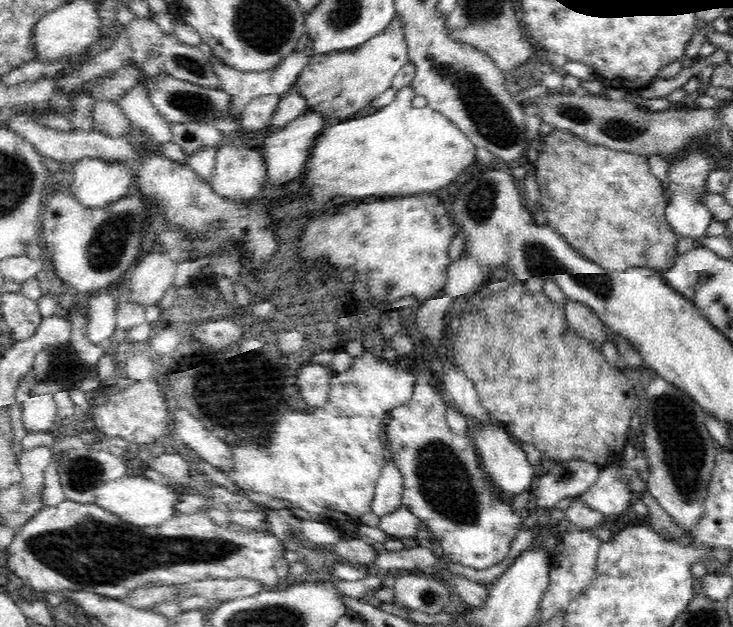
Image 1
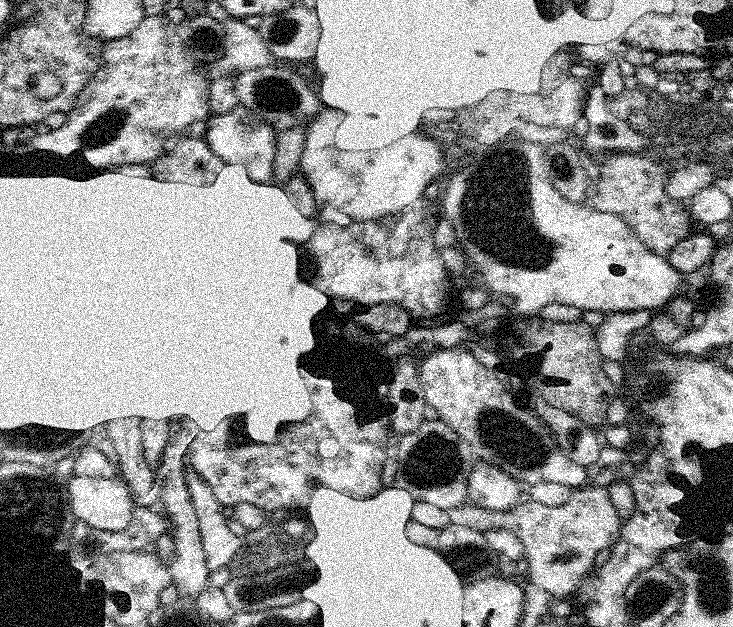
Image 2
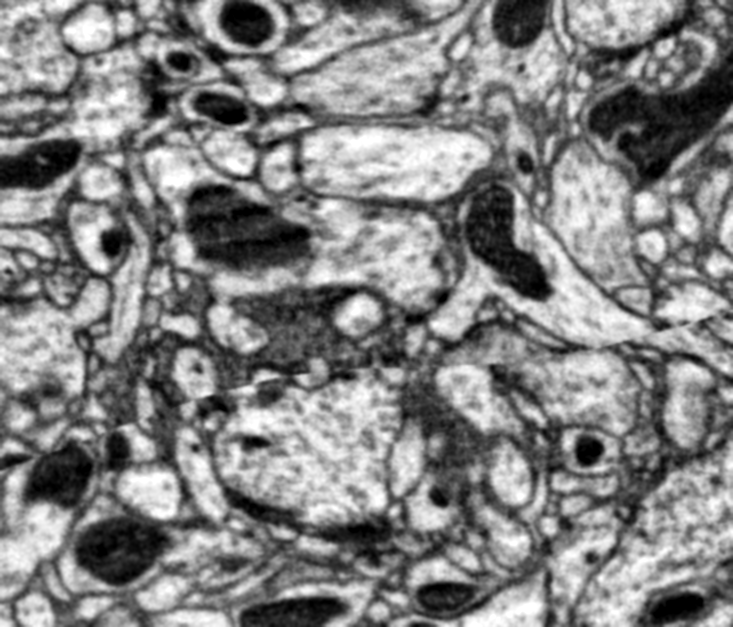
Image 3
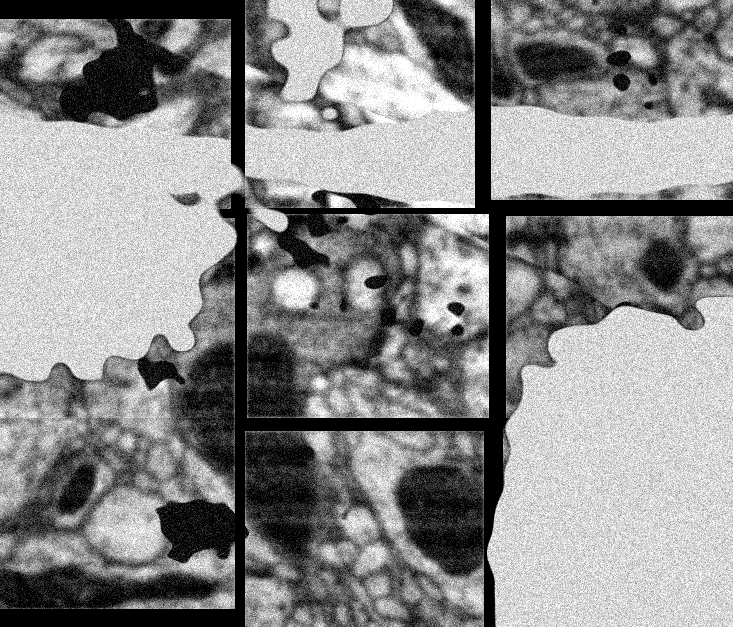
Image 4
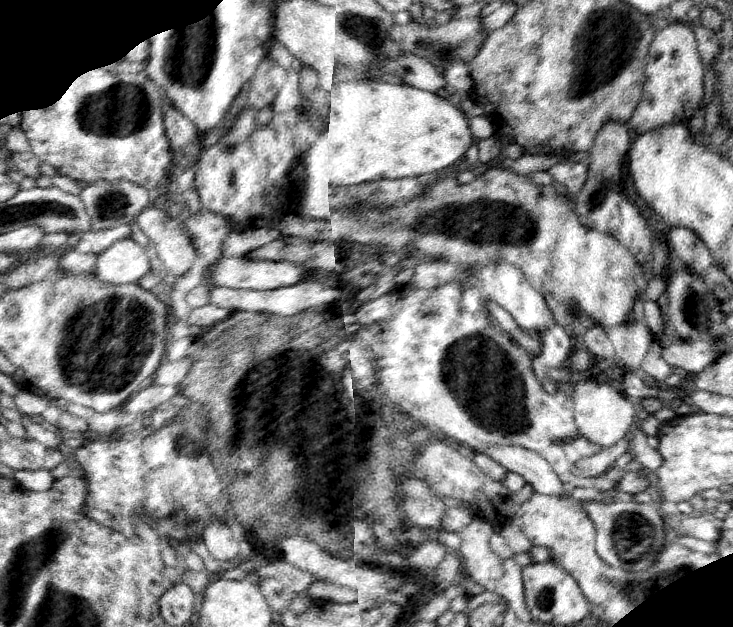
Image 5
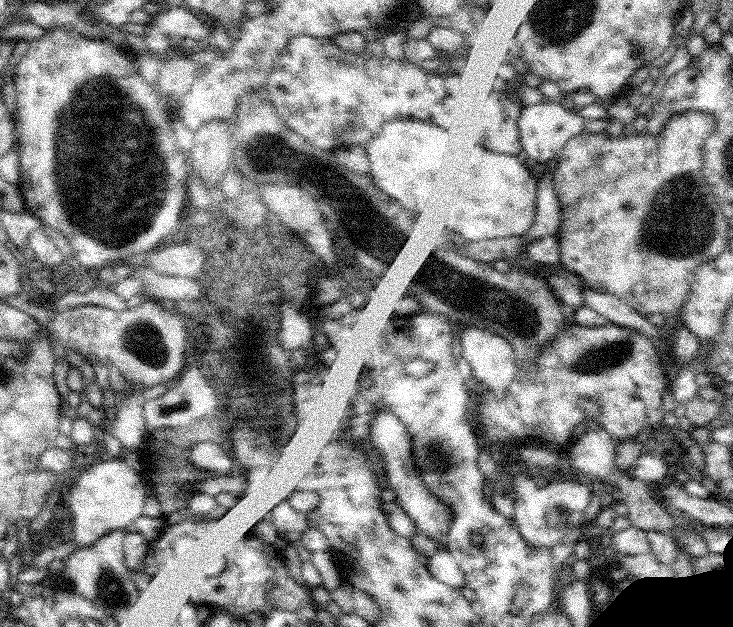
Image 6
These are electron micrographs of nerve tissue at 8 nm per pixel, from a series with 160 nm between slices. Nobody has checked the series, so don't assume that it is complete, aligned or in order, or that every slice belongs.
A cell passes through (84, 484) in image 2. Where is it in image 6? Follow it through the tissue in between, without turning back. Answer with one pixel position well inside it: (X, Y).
(109, 495)

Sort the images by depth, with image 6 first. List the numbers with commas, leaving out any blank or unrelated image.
6, 5, 4, 1, 3, 2

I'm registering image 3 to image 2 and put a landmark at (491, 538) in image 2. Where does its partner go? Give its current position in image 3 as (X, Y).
(512, 558)

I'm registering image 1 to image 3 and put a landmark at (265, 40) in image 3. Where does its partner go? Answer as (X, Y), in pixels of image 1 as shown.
(280, 45)

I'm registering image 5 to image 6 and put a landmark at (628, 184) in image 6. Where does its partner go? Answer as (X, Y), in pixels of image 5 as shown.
(549, 47)

